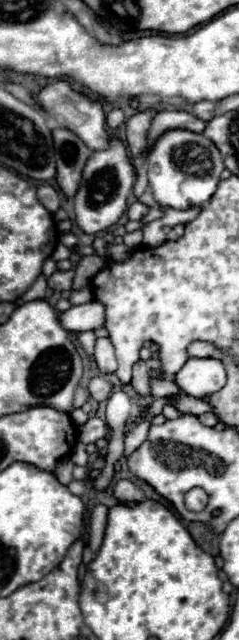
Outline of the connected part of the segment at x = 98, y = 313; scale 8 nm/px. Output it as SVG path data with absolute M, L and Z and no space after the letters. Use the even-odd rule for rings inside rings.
M100 301L74 305L70 311L60 313L60 323L68 331L94 331L94 329L100 329L106 323L104 305Z

